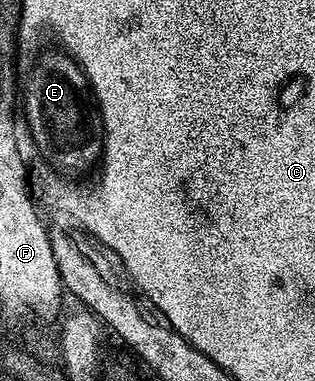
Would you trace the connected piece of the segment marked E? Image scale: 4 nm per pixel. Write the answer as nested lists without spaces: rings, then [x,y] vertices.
[[[67,52],[60,54],[44,54],[36,62],[36,67],[28,74],[28,83],[24,86],[24,118],[28,121],[28,130],[36,141],[41,152],[68,176],[78,176],[101,161],[104,151],[104,125],[100,119],[100,111],[92,96],[92,88],[84,69],[76,63],[76,59]]]

